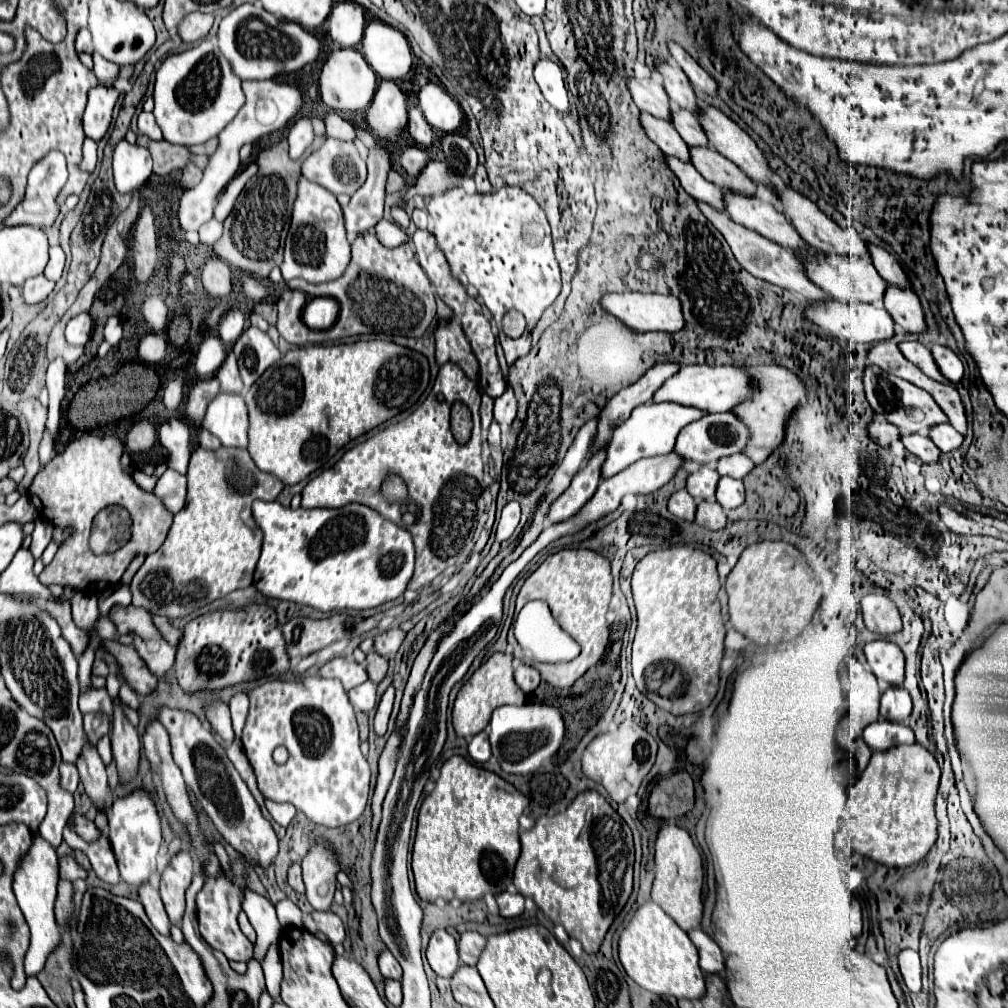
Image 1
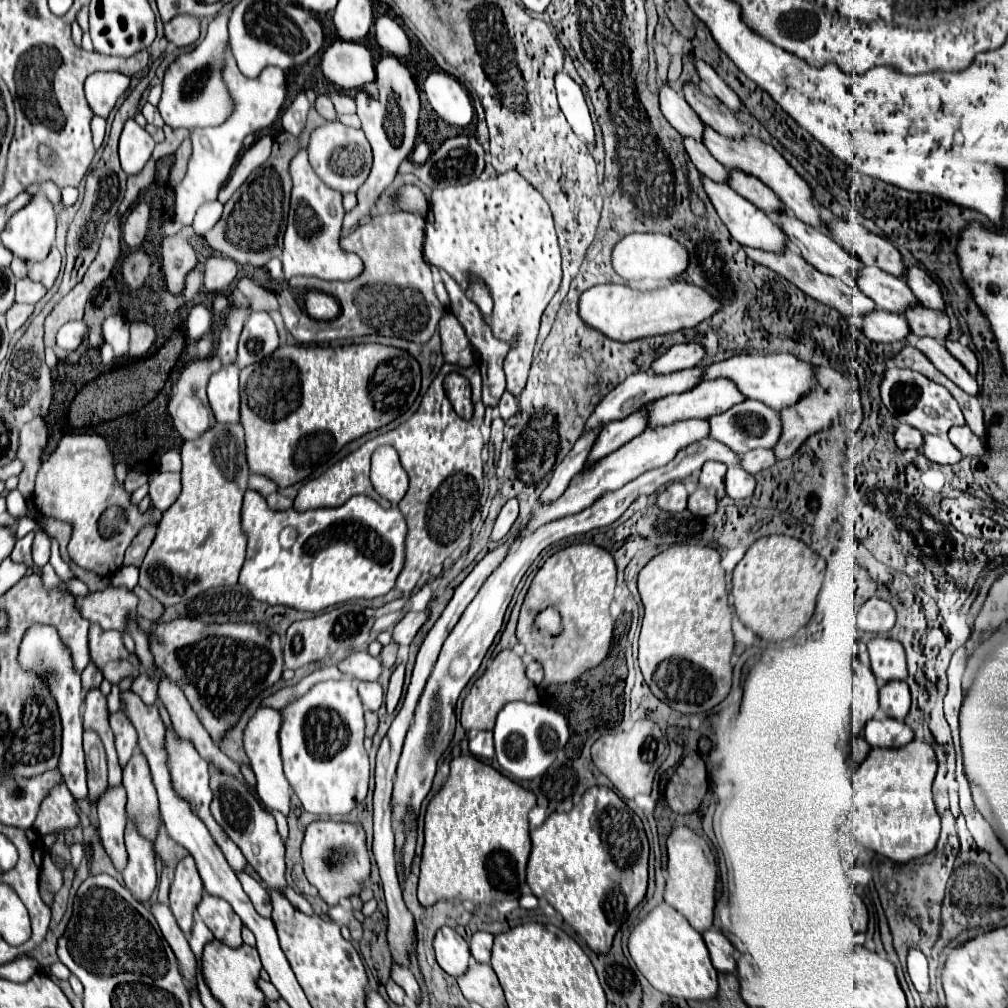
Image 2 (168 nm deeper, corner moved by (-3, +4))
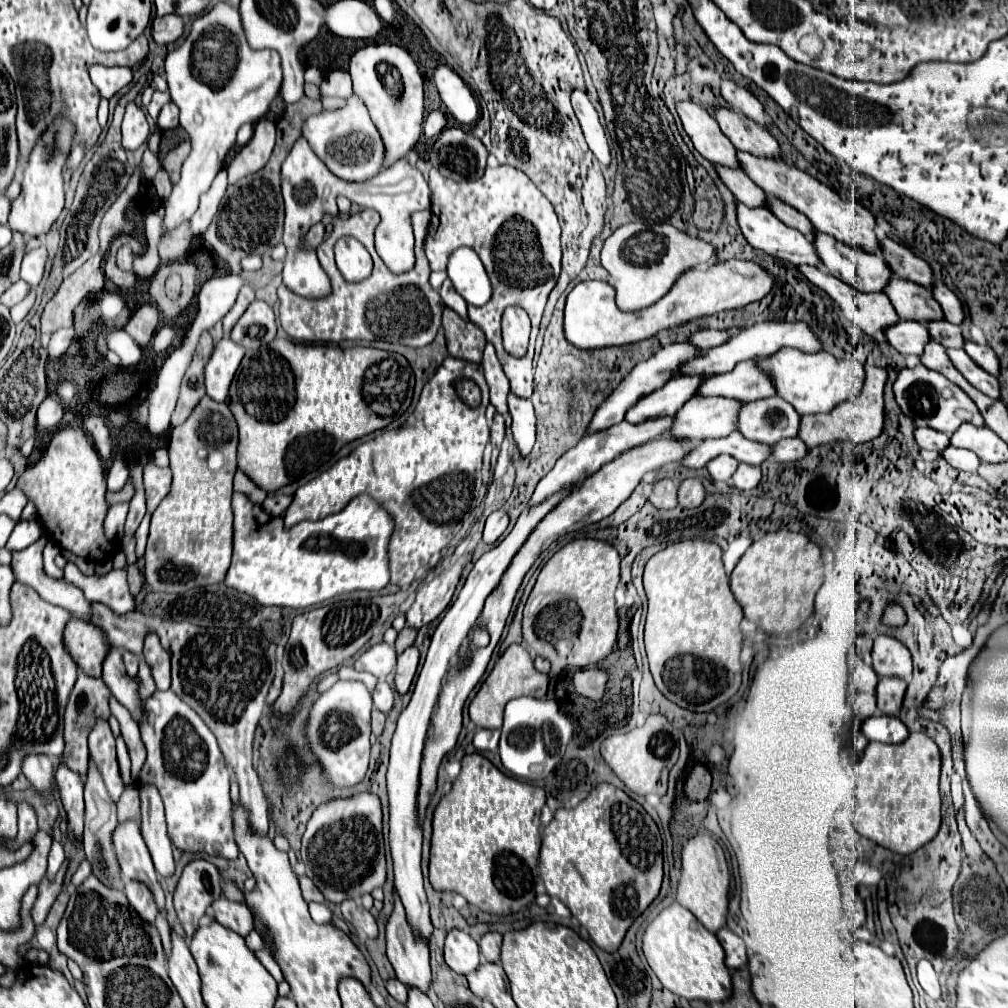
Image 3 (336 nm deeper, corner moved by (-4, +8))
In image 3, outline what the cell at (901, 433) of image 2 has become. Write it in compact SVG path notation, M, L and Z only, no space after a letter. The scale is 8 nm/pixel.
M919 427L915 429L915 443L921 447L921 449L933 449L933 451L943 451L943 447L949 445L949 439L935 431L935 429L929 429L929 427Z

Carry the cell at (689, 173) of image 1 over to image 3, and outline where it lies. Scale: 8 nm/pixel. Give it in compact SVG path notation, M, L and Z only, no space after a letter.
M737 203L737 223L739 223L743 237L749 241L751 247L755 247L767 255L773 255L777 259L789 261L793 265L815 265L815 267L821 265L819 257L815 255L815 247L813 247L811 239L807 239L803 233L787 227L785 223L781 223L775 215L771 215L771 211L763 209L763 207L751 209L743 203Z

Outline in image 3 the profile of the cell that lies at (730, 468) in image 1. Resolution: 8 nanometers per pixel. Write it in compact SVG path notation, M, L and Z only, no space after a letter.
M797 437L781 439L779 443L775 443L771 447L771 459L773 461L783 461L783 463L797 461L797 459L805 457L805 453L807 453L807 447L803 447L803 443L799 443Z

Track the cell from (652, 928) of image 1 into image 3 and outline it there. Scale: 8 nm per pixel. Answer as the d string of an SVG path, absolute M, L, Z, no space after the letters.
M679 903L665 907L643 933L643 955L659 977L661 985L685 999L725 1001L731 995L731 975L723 963L723 947L717 937L707 931L689 909Z

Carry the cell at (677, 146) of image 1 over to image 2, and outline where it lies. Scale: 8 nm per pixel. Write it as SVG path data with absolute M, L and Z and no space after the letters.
M686 137L686 139L684 139L684 147L686 147L686 153L690 155L692 163L696 165L696 169L698 169L704 177L708 177L708 179L712 179L712 181L716 181L716 183L728 183L728 169L726 169L722 163L718 163L718 161L710 155L710 151L706 151L706 147L704 147L702 143Z

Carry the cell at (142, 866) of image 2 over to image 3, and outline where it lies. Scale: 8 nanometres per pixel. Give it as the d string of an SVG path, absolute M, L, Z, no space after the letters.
M127 881L125 883L125 895L127 895L129 903L135 907L135 911L139 911L139 915L143 915L143 919L147 919L149 923L155 921L157 905L155 905L155 899L151 895L151 889L145 883Z

